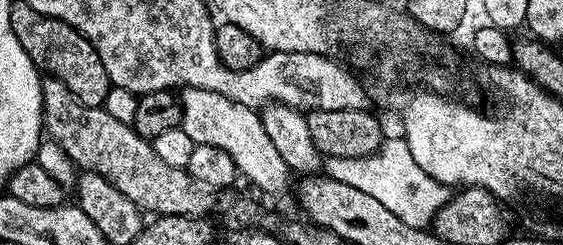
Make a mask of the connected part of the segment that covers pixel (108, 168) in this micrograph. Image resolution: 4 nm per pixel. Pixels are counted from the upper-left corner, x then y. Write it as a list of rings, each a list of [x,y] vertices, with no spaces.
[[[51,77],[42,82],[43,130],[47,138],[55,143],[80,166],[81,172],[92,171],[101,175],[118,193],[126,193],[130,201],[141,212],[156,211],[157,216],[187,215],[208,217],[220,203],[221,192],[201,185],[185,168],[166,165],[162,157],[156,155],[149,140],[143,139],[132,128],[131,122],[111,115],[104,107],[91,107],[80,103],[62,85],[62,81]]]

